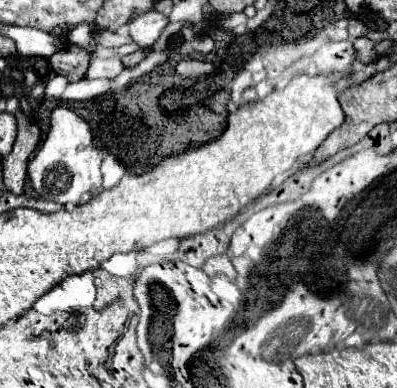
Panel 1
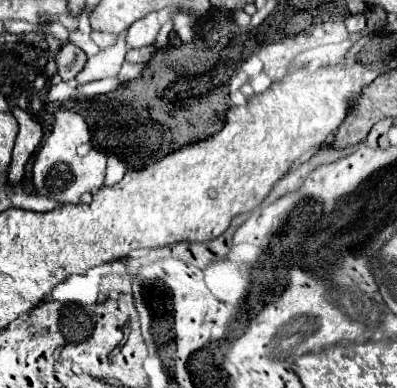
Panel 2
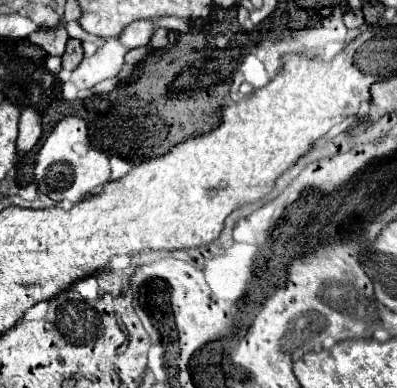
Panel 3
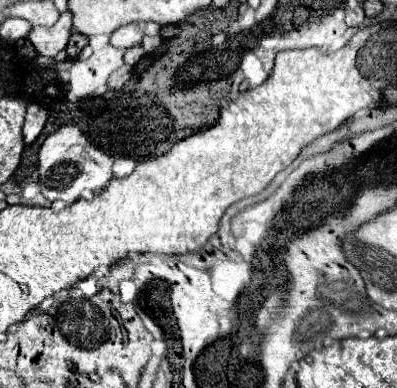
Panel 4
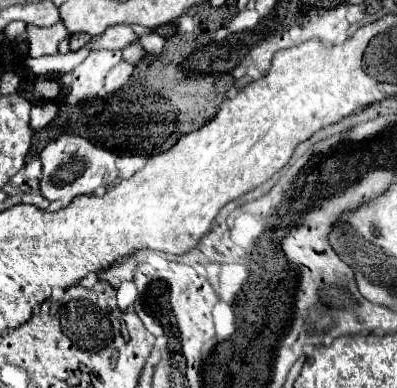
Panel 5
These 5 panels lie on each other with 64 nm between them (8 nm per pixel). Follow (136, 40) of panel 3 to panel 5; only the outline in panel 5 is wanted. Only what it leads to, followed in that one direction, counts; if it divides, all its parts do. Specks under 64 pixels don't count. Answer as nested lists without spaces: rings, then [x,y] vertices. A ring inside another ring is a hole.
[[[112,26],[100,36],[102,48],[112,48],[112,50],[122,50],[136,40],[138,40],[138,36],[130,26]]]

